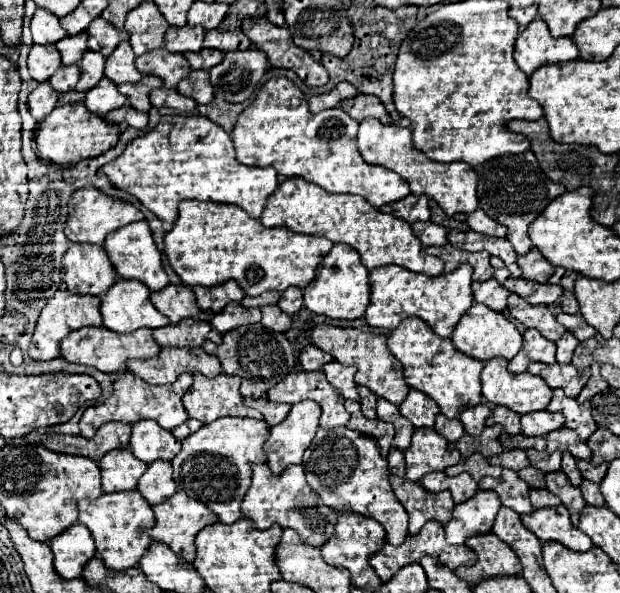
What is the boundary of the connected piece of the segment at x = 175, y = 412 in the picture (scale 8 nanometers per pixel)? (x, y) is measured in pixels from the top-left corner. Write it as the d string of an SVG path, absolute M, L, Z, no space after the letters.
M118 373L114 379L112 395L104 403L90 405L84 411L84 415L80 419L80 435L92 439L92 435L96 435L100 425L104 425L108 421L122 421L122 423L132 425L142 419L154 419L162 429L170 431L188 419L188 413L182 407L182 395L188 391L190 385L192 385L190 373L180 375L172 385L148 385L134 373Z

